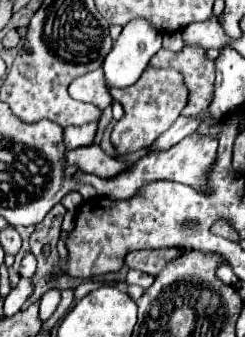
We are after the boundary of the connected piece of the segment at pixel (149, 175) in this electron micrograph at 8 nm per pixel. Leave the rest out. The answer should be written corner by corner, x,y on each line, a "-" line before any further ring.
194,133
194,135
186,137
186,139
182,139
182,143
176,143
174,147
170,147
166,151
150,151
150,153
146,153
138,163
134,163
132,167
128,167
126,171
122,171
120,175
114,175
110,179
102,179
102,177
96,177
96,175
80,173
80,171
74,177
80,183
92,185
98,191
98,195
106,195
106,197
112,197
112,199
132,197
144,183
156,181
156,179
172,179
172,181
188,183
192,187
200,187
202,189
204,187
204,175
206,175
208,167
214,161
216,149
218,149
218,139

